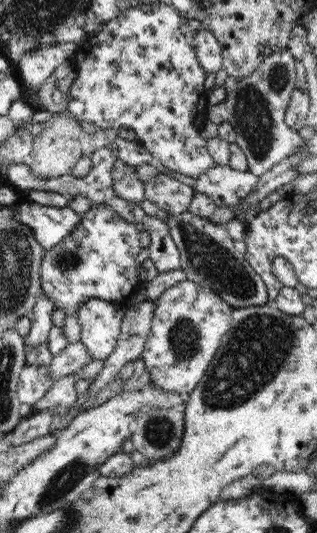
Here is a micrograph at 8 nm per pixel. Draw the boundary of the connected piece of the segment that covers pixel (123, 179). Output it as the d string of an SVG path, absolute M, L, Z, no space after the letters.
M118 158L113 167L113 188L122 199L137 203L145 199L145 183L138 177L135 166Z

